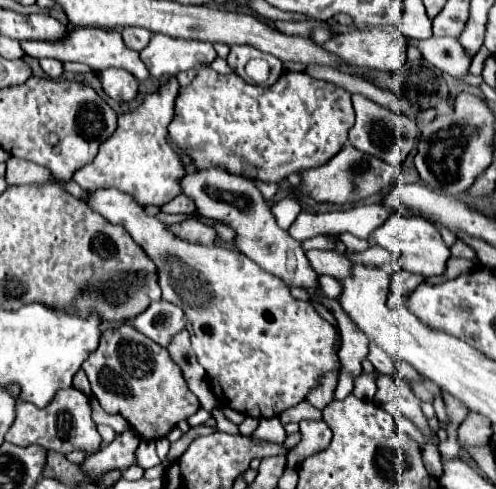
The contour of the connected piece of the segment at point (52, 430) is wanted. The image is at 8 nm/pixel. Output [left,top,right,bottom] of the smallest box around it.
[6,387,102,453]

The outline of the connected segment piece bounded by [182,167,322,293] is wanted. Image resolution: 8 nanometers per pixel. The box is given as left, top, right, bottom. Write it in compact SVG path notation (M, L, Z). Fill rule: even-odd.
M212 167L186 175L182 179L182 191L194 199L198 213L224 221L228 227L234 229L238 233L236 237L238 251L250 257L260 269L284 279L288 285L314 287L318 293L322 293L318 287L318 275L312 271L304 255L304 249L284 229L276 225L274 215L270 213L270 205L264 201L262 193L256 189L254 183L240 175L232 175L224 169Z

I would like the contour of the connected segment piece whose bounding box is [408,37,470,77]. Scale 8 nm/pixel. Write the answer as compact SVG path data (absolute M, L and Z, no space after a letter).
M440 37L440 39L408 39L410 45L418 47L424 55L424 59L434 65L436 69L452 75L452 77L462 77L468 73L470 67L470 57L464 53L462 45L458 39L450 37Z

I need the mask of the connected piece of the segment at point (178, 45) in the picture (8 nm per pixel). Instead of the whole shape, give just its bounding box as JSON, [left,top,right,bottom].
[140,35,216,79]

